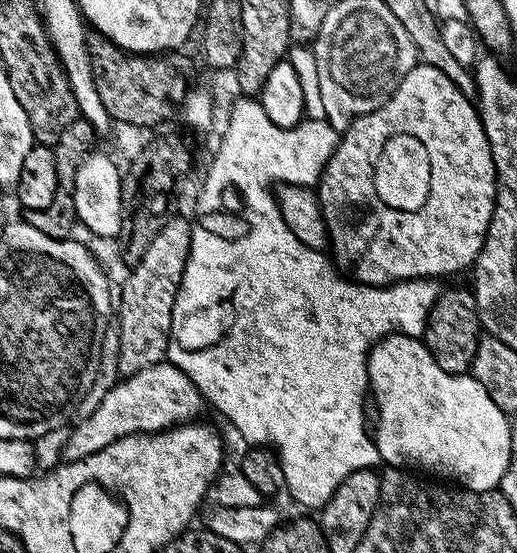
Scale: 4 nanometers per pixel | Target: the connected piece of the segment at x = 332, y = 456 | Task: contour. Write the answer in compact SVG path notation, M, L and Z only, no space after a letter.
M298 43L293 44L289 48L287 54L288 62L294 67L298 79L302 85L303 93L305 94L305 116L307 121L301 121L295 127L292 128L279 128L278 125L271 121L270 117L266 115L263 111L263 105L260 101L257 101L252 97L240 97L240 100L232 107L232 112L228 115L228 128L224 131L224 140L220 143L220 148L216 151L216 156L212 159L212 164L208 167L208 176L204 179L204 188L200 191L200 200L196 203L196 215L197 219L194 219L192 223L192 240L190 241L190 253L188 254L188 260L186 261L186 269L184 270L184 276L180 282L180 292L176 298L176 304L174 305L174 313L172 314L172 335L168 339L168 353L166 356L167 362L170 362L175 365L182 373L186 373L186 377L190 377L190 381L194 381L194 385L199 389L200 394L204 396L205 400L209 404L212 403L225 415L226 418L232 422L232 427L245 439L246 442L252 443L248 445L267 445L274 452L275 458L280 464L280 475L282 476L282 483L288 486L288 491L301 503L304 507L316 507L315 509L323 508L324 504L327 503L329 497L334 493L334 489L338 489L338 485L342 485L342 481L346 481L346 477L350 477L350 473L355 471L367 471L369 469L375 468L377 464L381 462L380 454L376 448L375 438L370 434L369 428L366 426L364 421L364 400L369 394L370 388L368 386L368 356L371 355L373 347L380 342L381 339L385 339L387 335L410 335L413 337L423 336L424 330L428 327L428 314L432 312L432 306L436 304L436 299L439 297L442 290L441 284L438 285L436 281L433 281L428 277L421 277L419 279L412 279L409 281L401 281L399 283L394 283L391 285L369 285L367 283L351 281L352 283L347 283L345 276L341 274L339 270L334 266L333 260L329 258L324 251L315 251L310 249L306 245L302 245L302 241L298 241L298 237L294 237L294 233L290 233L290 225L286 225L286 221L282 217L280 212L280 205L277 199L277 196L274 194L274 188L277 185L287 185L290 187L302 187L305 189L312 189L319 184L320 175L324 172L324 166L328 164L332 155L336 151L336 145L340 142L342 135L341 132L337 130L333 124L327 122L328 115L326 113L326 107L323 104L322 93L318 87L318 73L317 73L317 59L315 52L308 46L308 48L298 45Z

